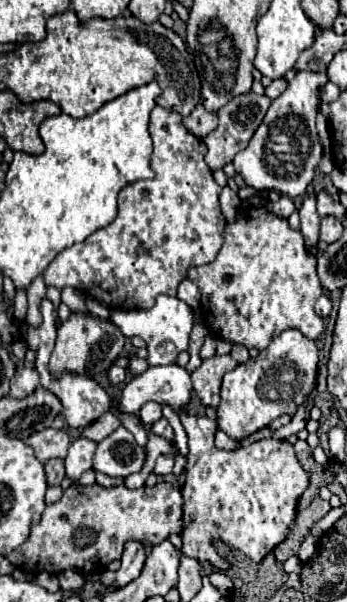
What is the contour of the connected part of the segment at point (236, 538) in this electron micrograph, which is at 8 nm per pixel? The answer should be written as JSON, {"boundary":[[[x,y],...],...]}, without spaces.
{"boundary":[[[186,412],[180,416],[188,434],[186,482],[182,486],[182,552],[222,570],[228,564],[218,556],[212,544],[214,540],[222,540],[254,562],[260,562],[290,534],[298,498],[308,486],[308,474],[298,462],[294,446],[288,440],[264,438],[238,450],[220,450],[214,444],[214,420],[206,416],[190,416]]]}

